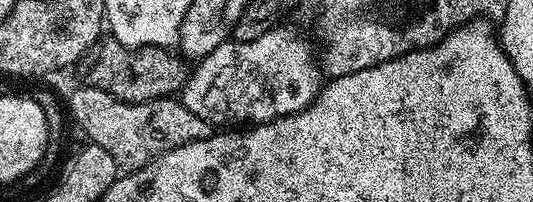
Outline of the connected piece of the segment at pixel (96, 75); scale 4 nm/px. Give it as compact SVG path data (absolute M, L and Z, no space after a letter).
M112 36L106 37L92 55L94 58L89 66L88 85L105 90L124 102L150 102L156 98L180 95L190 76L191 66L176 53L171 53L160 46L129 49Z

